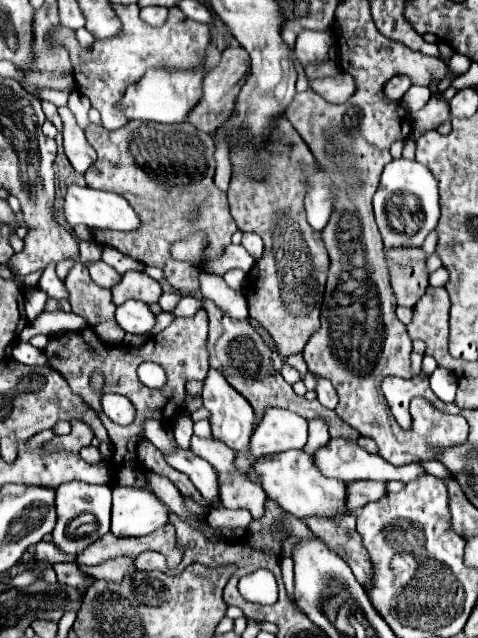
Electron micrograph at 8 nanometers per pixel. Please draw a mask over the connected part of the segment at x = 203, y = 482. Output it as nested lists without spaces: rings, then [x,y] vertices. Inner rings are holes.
[[[177,448],[175,454],[165,454],[167,462],[185,472],[193,486],[201,492],[201,496],[209,502],[211,508],[219,508],[221,506],[221,496],[219,496],[219,478],[213,466],[207,464],[207,460],[201,460],[199,456],[195,456],[193,452],[185,452],[181,448]]]

